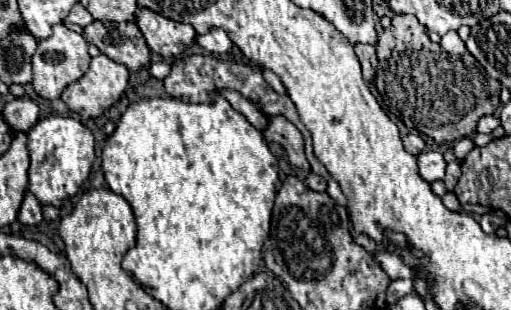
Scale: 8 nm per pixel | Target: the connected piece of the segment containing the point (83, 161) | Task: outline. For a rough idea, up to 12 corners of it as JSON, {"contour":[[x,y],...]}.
{"contour":[[71,116],[37,122],[29,190],[73,198],[95,160],[95,136]]}

